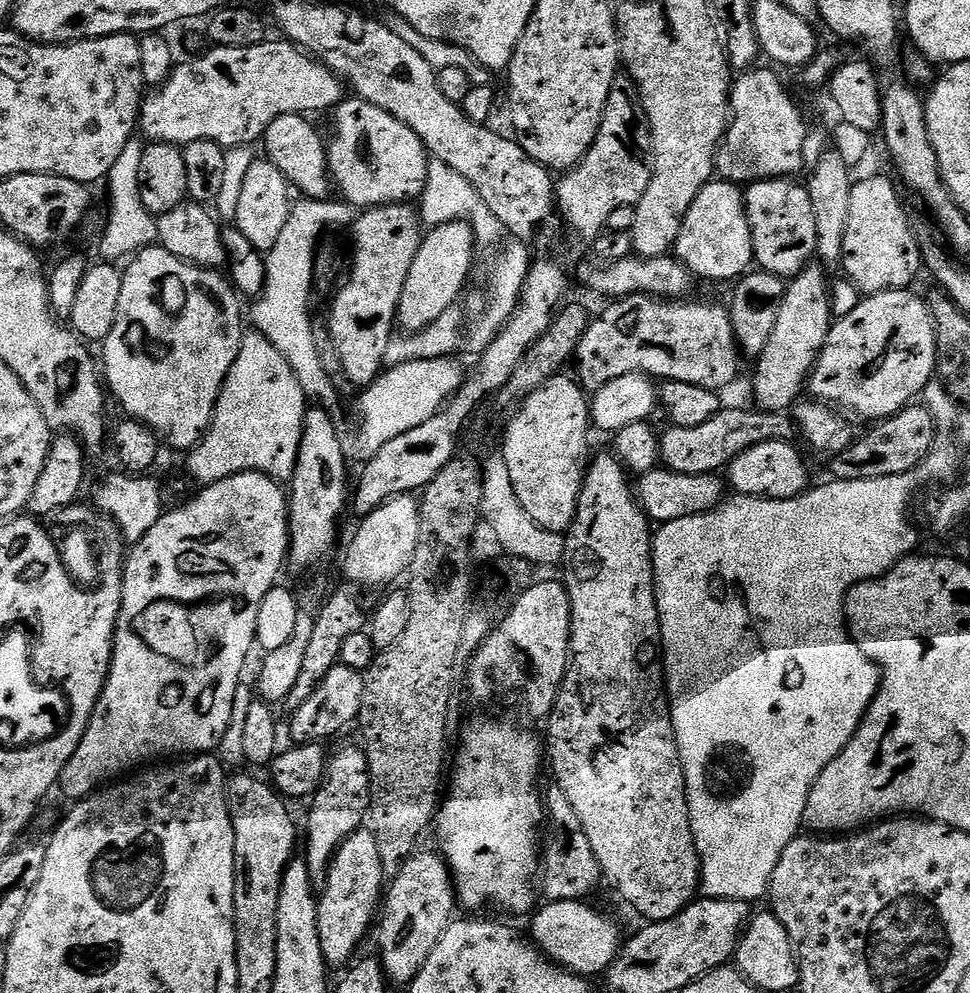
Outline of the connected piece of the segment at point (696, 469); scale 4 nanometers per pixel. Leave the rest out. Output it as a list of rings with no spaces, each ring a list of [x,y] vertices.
[[[724,406],[721,407],[719,412],[713,414],[709,420],[702,422],[702,426],[669,427],[669,432],[665,431],[660,438],[661,465],[667,468],[669,472],[690,474],[691,476],[710,476],[727,469],[733,458],[746,450],[750,450],[750,446],[758,446],[762,442],[770,442],[771,440],[792,442],[797,439],[795,436],[798,436],[798,429],[795,419],[791,415],[749,408],[728,408],[728,406]]]

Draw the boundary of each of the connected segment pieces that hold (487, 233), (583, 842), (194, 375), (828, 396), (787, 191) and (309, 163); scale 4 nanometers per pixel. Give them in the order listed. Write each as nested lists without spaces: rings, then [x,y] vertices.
[[[431,159],[429,161],[427,184],[424,187],[418,211],[421,223],[428,228],[458,220],[471,223],[479,251],[492,250],[505,241],[509,243],[501,246],[500,253],[497,254],[496,261],[493,262],[492,269],[488,272],[488,293],[484,296],[484,309],[468,324],[469,350],[473,354],[485,352],[490,346],[490,342],[495,340],[497,334],[504,329],[504,323],[511,320],[512,315],[520,307],[520,295],[528,282],[529,245],[523,240],[509,239],[505,226],[482,202],[480,195],[474,190],[474,186],[471,186],[470,182],[462,177],[462,174],[458,174],[456,170],[451,169],[441,160]]]
[[[555,786],[549,788],[549,792],[546,792],[548,844],[546,840],[542,848],[542,875],[538,880],[543,899],[548,902],[553,900],[587,901],[592,898],[588,896],[594,895],[596,887],[602,884],[600,863],[594,854],[594,846],[590,846],[590,838],[586,838],[586,830],[574,806],[570,806],[570,798],[566,798],[566,794],[562,794],[560,788]]]
[[[159,246],[140,250],[126,265],[114,330],[104,340],[103,379],[131,419],[151,426],[167,447],[169,444],[172,448],[191,450],[203,440],[212,424],[226,374],[230,374],[230,366],[234,366],[246,335],[246,316],[240,313],[241,297],[219,271],[188,264],[177,256],[167,255]]]
[[[899,288],[898,290],[890,290],[889,292],[873,292],[865,295],[858,306],[854,306],[851,314],[839,317],[833,323],[830,334],[826,338],[826,346],[820,351],[820,356],[816,359],[816,365],[812,367],[812,373],[808,375],[808,383],[806,385],[807,395],[815,398],[817,401],[823,402],[829,406],[835,406],[841,413],[847,414],[849,417],[857,416],[860,420],[868,420],[867,422],[879,422],[888,419],[889,416],[900,412],[903,408],[907,408],[923,393],[929,384],[933,383],[934,373],[938,368],[936,359],[936,335],[934,334],[934,324],[932,316],[928,313],[928,305],[925,297],[915,296],[915,291]]]
[[[792,178],[783,180],[760,180],[756,184],[747,185],[744,192],[744,213],[752,235],[752,254],[755,263],[763,271],[772,272],[776,276],[791,278],[813,263],[816,256],[816,223],[814,222],[814,206],[810,206],[810,194],[803,183]]]
[[[283,115],[275,119],[267,127],[262,137],[266,152],[265,157],[272,164],[278,166],[289,185],[303,197],[311,200],[325,200],[332,191],[330,173],[328,171],[327,145],[324,138],[307,121],[307,117],[300,115]]]

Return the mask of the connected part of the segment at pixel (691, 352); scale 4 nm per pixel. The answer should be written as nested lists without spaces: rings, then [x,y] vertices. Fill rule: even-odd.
[[[626,296],[609,303],[612,305],[597,320],[595,317],[589,323],[586,334],[582,334],[576,347],[574,368],[576,364],[575,375],[581,389],[594,394],[602,386],[614,382],[614,378],[635,372],[643,372],[645,376],[660,382],[690,382],[690,386],[709,388],[714,393],[734,383],[740,372],[742,353],[736,347],[736,335],[727,307],[723,303],[703,304],[700,300],[692,299],[661,300],[654,296]]]

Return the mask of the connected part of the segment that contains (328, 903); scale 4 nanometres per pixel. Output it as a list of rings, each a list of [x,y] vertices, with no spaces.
[[[370,830],[350,834],[332,859],[328,880],[318,896],[318,938],[322,942],[324,961],[333,969],[343,969],[353,963],[360,943],[377,923],[385,892],[386,877],[374,834]]]

